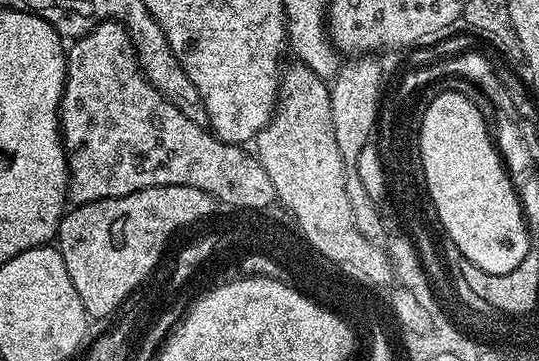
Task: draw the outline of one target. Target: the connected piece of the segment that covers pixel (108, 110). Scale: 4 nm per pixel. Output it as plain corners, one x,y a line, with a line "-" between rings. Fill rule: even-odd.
108,20
96,25
91,32
75,39
69,45
66,54
66,84
62,87
62,103
60,105
60,131
62,133
62,147
66,150
69,199
75,205
80,205
103,200
109,196
132,194
156,186
192,186
196,190
204,190
210,196
213,196
219,205
231,204
234,208
266,208
270,203
273,205
276,197
272,186
272,178
268,178
268,170
264,170
264,166
258,161
257,155
245,147
224,142
218,139
213,132
190,122
160,89
154,88
149,83
140,71
139,57
137,55
134,57
134,54
136,55
136,48
132,43
132,37
127,32
125,25
118,23
117,20

